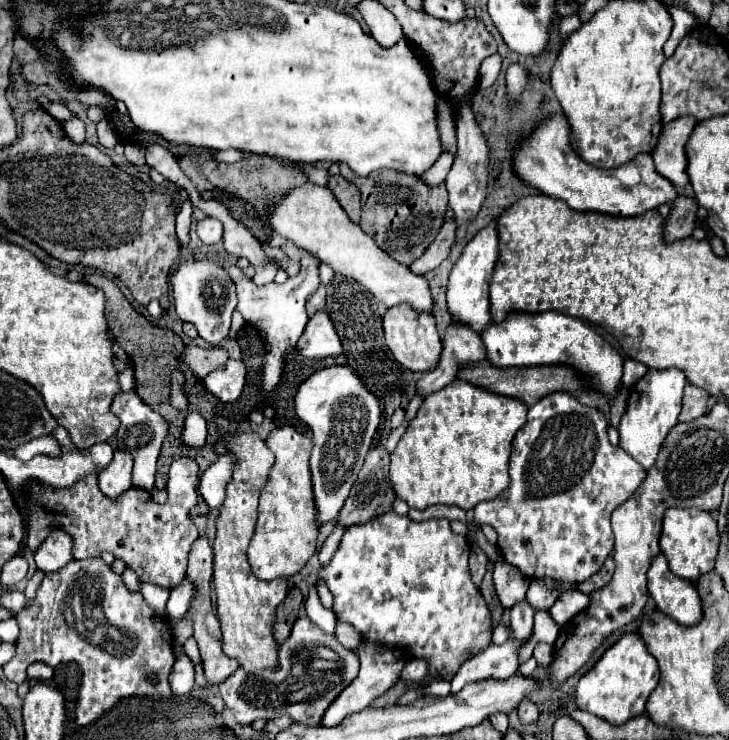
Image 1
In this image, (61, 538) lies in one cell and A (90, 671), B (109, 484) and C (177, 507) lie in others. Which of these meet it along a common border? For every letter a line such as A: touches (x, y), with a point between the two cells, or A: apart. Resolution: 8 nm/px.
A: touches (60, 567)
B: apart
C: touches (66, 532)

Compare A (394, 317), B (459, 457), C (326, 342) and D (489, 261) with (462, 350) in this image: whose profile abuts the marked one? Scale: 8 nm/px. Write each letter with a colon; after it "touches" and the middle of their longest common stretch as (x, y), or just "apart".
A: touches (438, 363)
B: touches (441, 388)
C: apart
D: touches (467, 324)

